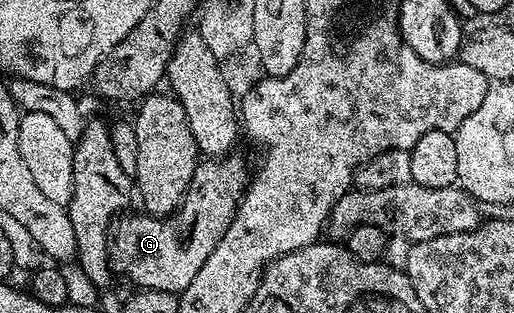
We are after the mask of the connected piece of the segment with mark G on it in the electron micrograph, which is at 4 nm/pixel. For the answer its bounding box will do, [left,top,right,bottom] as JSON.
[107,154,249,292]

